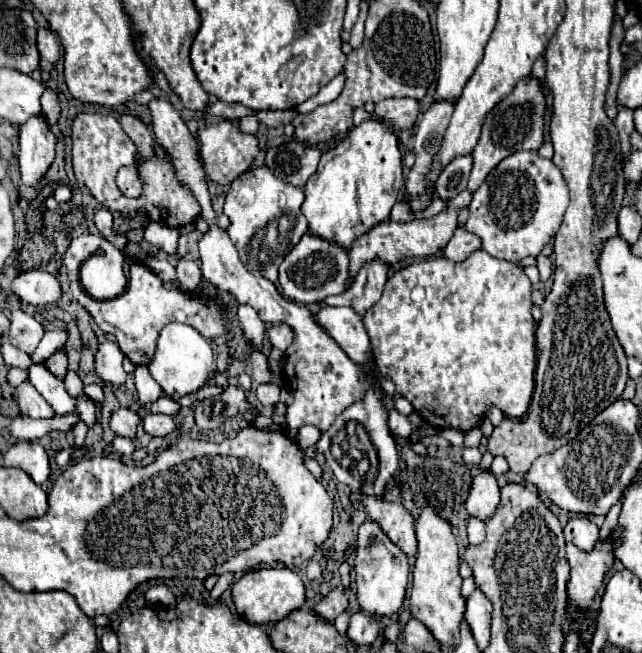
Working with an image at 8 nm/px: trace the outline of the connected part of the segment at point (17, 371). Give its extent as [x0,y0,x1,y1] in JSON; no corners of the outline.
[8,368,28,387]

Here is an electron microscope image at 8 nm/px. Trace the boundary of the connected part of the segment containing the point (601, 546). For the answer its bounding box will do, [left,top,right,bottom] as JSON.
[566,540,614,610]

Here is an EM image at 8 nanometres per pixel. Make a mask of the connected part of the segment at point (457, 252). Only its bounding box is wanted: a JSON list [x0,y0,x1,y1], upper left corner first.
[442,228,480,264]

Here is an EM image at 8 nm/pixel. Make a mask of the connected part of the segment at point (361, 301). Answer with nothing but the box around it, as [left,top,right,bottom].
[322,258,388,318]

